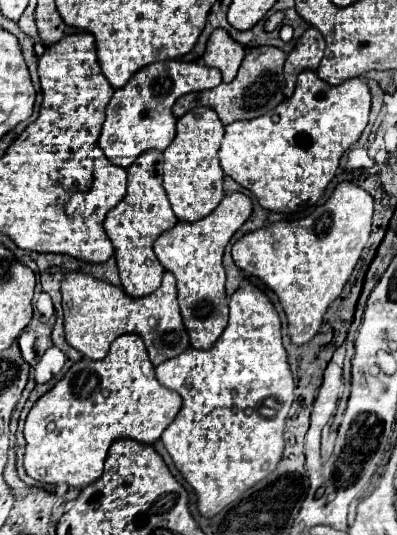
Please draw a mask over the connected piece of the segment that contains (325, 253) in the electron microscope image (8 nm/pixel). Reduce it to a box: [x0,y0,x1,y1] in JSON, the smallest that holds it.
[232,182,374,344]

